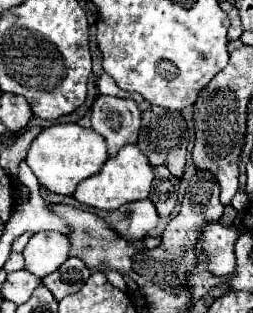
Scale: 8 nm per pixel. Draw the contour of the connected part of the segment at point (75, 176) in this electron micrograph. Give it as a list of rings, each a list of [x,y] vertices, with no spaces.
[[[60,123],[42,129],[40,135],[30,143],[26,155],[26,163],[32,169],[32,173],[38,177],[40,185],[60,195],[72,195],[76,185],[82,179],[96,175],[106,161],[108,161],[108,153],[104,139],[96,131],[84,129],[78,123],[66,123],[66,125]]]

